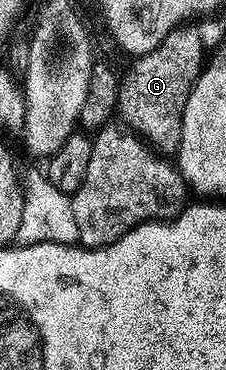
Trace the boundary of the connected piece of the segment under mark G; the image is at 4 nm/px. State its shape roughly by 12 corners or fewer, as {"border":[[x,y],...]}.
{"border":[[183,23],[123,76],[118,109],[157,152],[177,154],[204,68]]}

